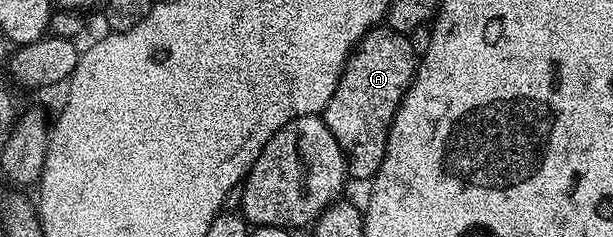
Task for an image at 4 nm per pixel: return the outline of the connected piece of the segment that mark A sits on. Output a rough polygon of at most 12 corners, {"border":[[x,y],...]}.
{"border":[[368,28],[323,121],[364,182],[415,76],[410,35]]}

